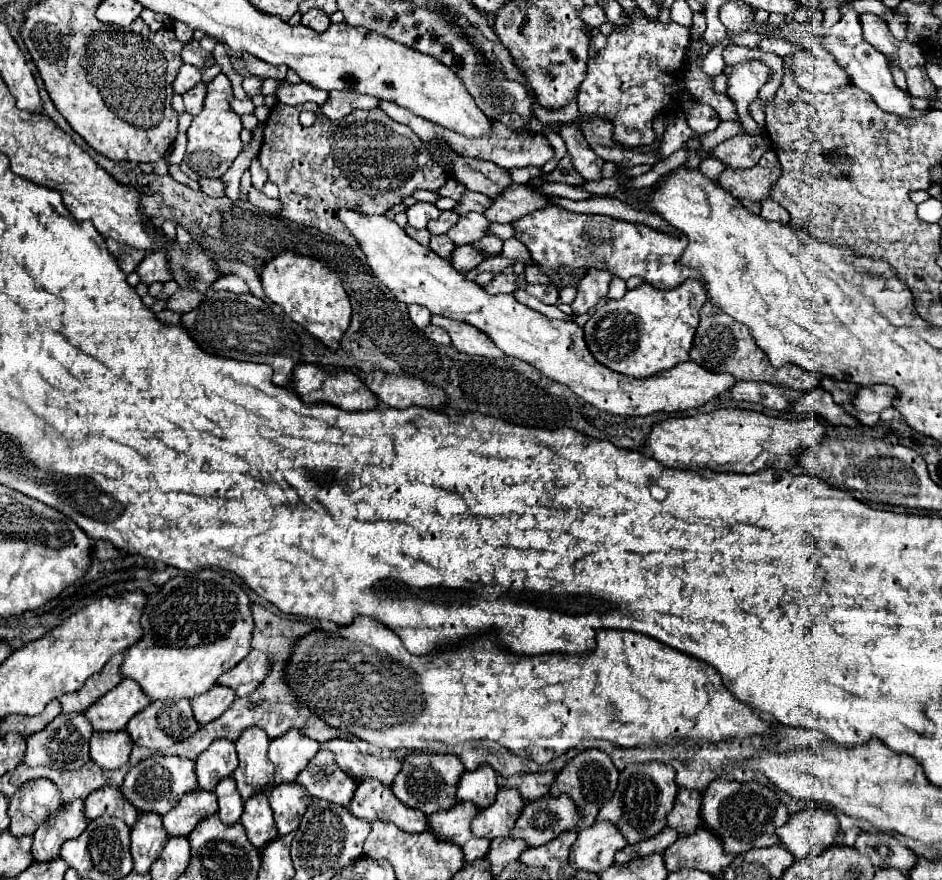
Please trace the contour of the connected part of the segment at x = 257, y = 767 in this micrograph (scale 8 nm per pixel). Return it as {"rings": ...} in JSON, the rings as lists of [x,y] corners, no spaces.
{"rings":[[[247,728],[235,742],[239,766],[233,772],[233,778],[237,780],[237,788],[243,800],[271,784],[273,764],[267,758],[269,742],[269,736],[261,728]]]}

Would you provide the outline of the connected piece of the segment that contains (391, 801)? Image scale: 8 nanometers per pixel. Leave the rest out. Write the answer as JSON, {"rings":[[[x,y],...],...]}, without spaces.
{"rings":[[[373,778],[359,782],[355,796],[349,804],[349,810],[353,816],[365,818],[369,822],[373,820],[393,822],[403,832],[409,834],[421,834],[429,830],[427,816],[421,814],[421,810],[401,804],[387,786]]]}

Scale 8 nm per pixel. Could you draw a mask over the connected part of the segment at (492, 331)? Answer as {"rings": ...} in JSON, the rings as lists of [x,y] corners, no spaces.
{"rings":[[[349,208],[339,210],[339,220],[363,250],[373,274],[389,288],[389,292],[403,304],[421,304],[431,314],[469,322],[485,332],[507,356],[515,356],[533,364],[547,378],[567,384],[585,402],[619,416],[647,416],[651,412],[677,412],[697,408],[711,398],[725,394],[735,378],[729,374],[713,374],[695,362],[677,364],[671,370],[649,378],[633,378],[609,370],[599,364],[585,346],[583,330],[575,322],[549,320],[543,314],[521,306],[513,294],[487,294],[477,282],[457,274],[457,270],[431,248],[417,244],[403,228],[387,216],[367,216]]]}

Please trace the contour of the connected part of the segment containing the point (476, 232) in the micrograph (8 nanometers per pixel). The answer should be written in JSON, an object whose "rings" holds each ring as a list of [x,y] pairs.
{"rings":[[[467,212],[465,216],[461,216],[457,220],[457,226],[453,226],[453,230],[449,230],[447,236],[453,240],[455,246],[471,244],[471,242],[475,242],[475,240],[485,236],[487,226],[489,226],[489,220],[483,214]]]}

